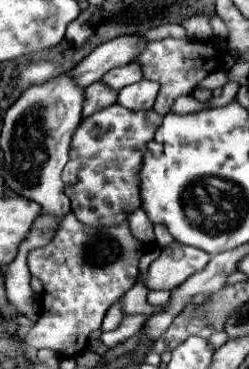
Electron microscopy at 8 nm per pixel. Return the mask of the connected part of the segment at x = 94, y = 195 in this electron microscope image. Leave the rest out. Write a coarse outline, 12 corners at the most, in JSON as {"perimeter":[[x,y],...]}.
{"perimeter":[[119,104],[79,124],[61,180],[71,212],[115,226],[141,206],[161,124]]}

